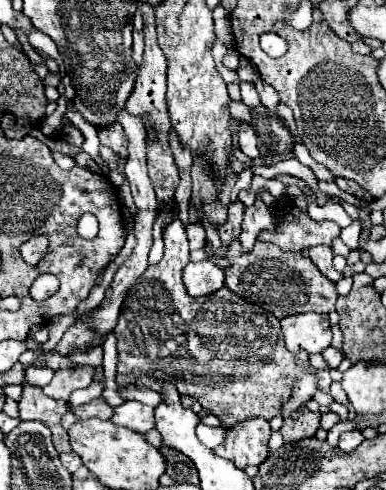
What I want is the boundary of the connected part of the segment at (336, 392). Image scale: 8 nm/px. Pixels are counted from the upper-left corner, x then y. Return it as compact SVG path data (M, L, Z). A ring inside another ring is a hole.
M332 382L332 384L330 386L330 394L335 401L337 401L347 407L347 409L349 411L348 419L353 419L354 415L356 415L356 412L355 412L353 406L351 405L351 403L349 402L347 395L342 390L340 382Z

